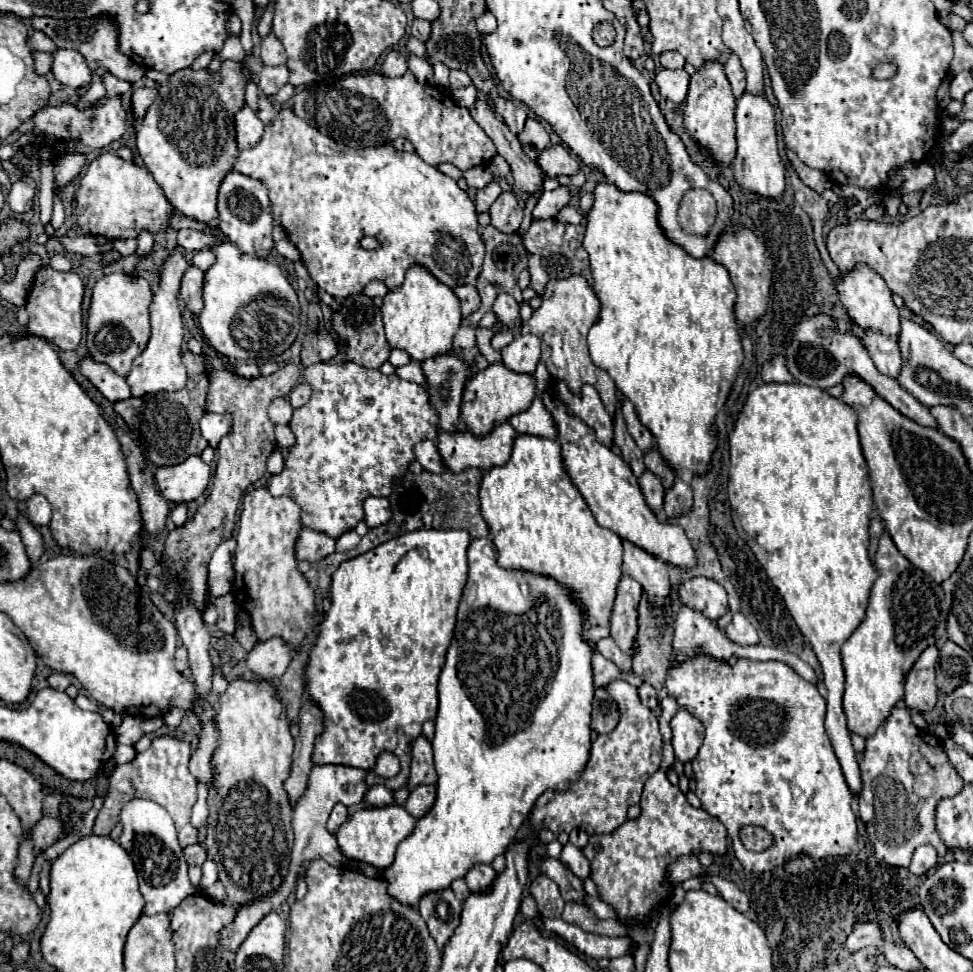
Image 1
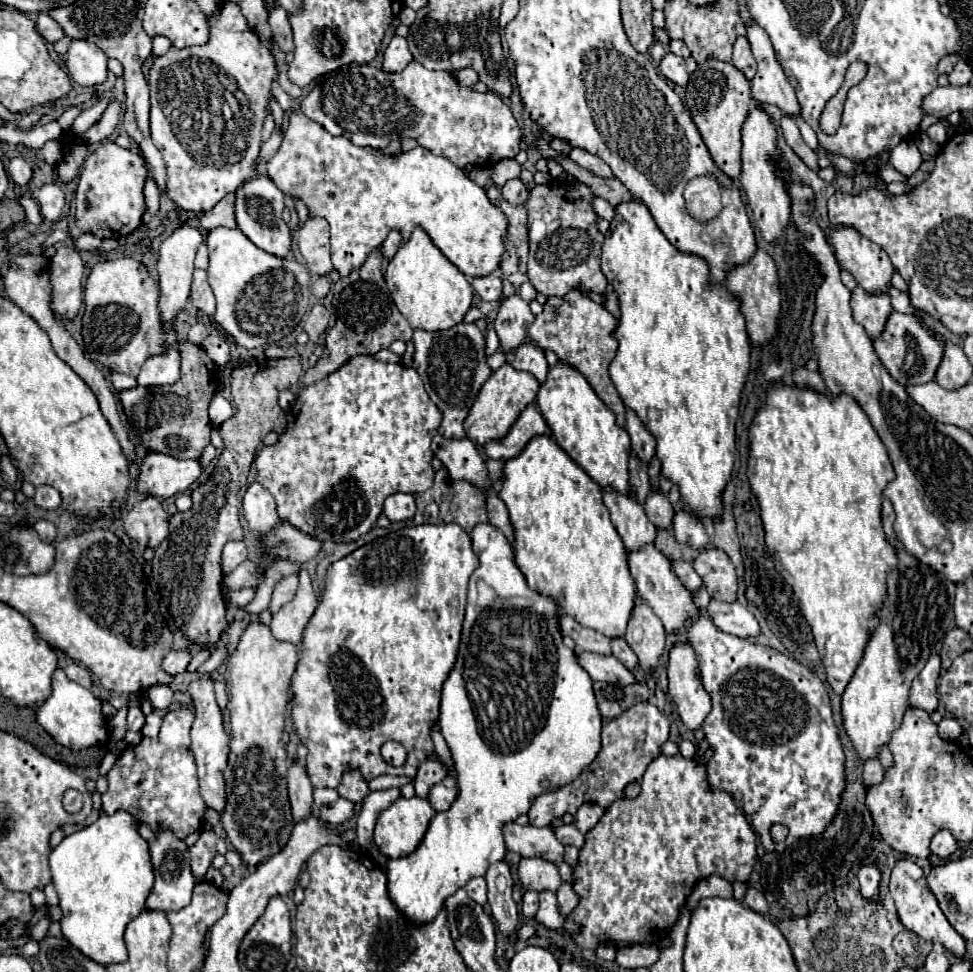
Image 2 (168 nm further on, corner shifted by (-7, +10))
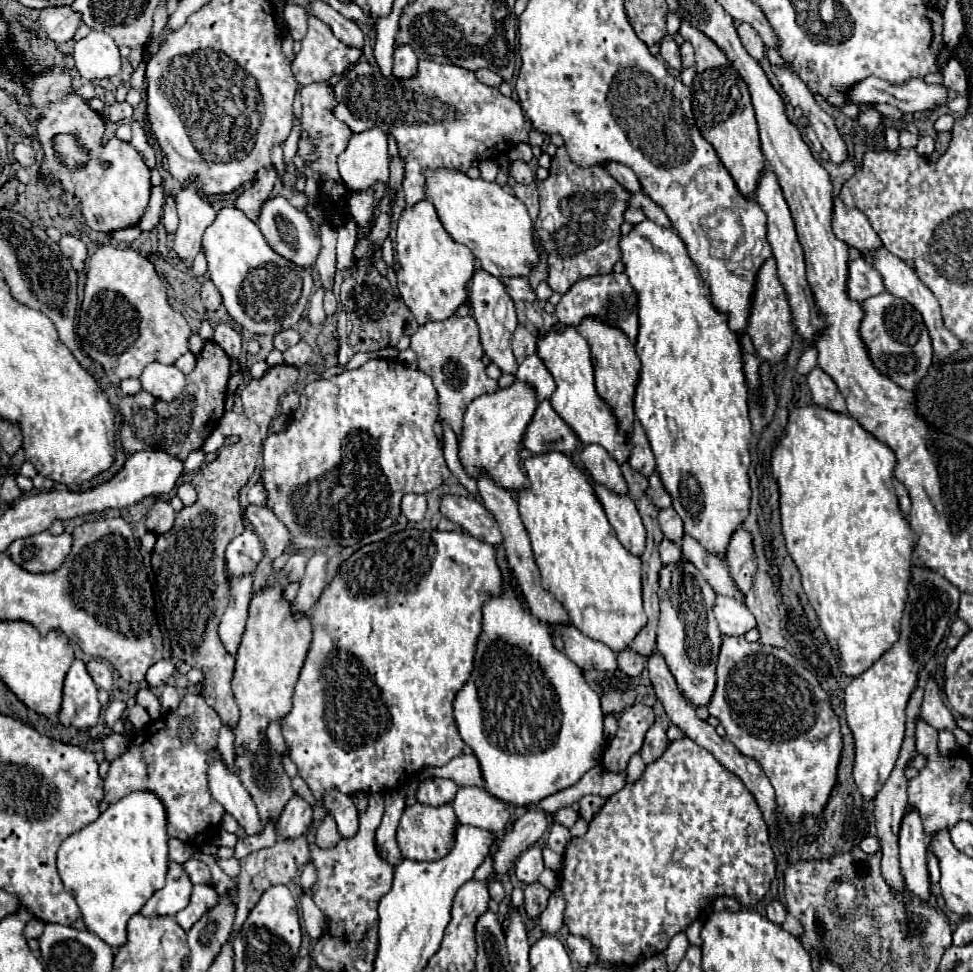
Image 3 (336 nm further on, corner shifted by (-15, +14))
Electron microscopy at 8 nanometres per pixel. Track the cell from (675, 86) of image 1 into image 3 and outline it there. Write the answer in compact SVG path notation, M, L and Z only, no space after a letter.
M669 40L669 42L661 42L661 50L659 50L659 54L661 54L661 58L663 58L673 70L677 70L677 72L683 70L683 68L681 68L679 46L677 46L673 40Z

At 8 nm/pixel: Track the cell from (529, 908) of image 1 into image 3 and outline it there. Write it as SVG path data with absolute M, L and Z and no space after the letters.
M539 882L525 886L525 912L529 918L537 918L545 908L547 908L547 900L549 900L551 892L547 888L543 888Z

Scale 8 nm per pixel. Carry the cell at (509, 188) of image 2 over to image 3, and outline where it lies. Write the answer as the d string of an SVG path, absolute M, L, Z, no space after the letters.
M513 162L509 174L515 178L515 182L519 182L523 186L529 186L531 182L535 182L535 174L531 172L529 164L525 164L525 162Z

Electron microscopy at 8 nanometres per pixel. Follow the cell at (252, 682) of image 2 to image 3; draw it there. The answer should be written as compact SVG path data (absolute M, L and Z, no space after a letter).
M263 588L253 596L249 606L247 630L237 650L235 674L233 674L233 696L239 706L239 722L235 726L235 766L243 788L253 798L261 824L269 820L277 822L285 804L293 796L291 778L283 770L283 762L273 754L267 744L267 726L281 720L291 712L291 696L299 672L303 668L307 650L311 644L311 622L309 618L295 618L289 610L289 602L283 600L281 588Z

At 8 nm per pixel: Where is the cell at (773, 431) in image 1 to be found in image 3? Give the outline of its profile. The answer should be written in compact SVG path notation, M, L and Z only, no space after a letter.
M815 404L791 410L787 426L783 430L783 438L771 450L771 476L777 480L777 486L779 486L781 532L783 532L783 538L785 538L787 552L793 558L793 562L795 562L799 574L801 574L803 590L809 598L809 604L815 608L815 612L819 616L821 630L825 632L831 646L835 646L843 674L853 676L853 678L863 674L867 668L871 668L873 662L877 662L881 658L881 654L897 642L899 622L901 622L901 614L903 614L903 602L907 600L907 578L909 578L909 570L911 570L911 554L913 554L913 544L915 544L915 532L911 530L909 522L903 518L899 504L897 504L897 494L895 494L895 488L893 488L895 466L897 466L895 452L885 442L877 440L871 432L867 432L851 414L833 412L829 408L815 406Z

